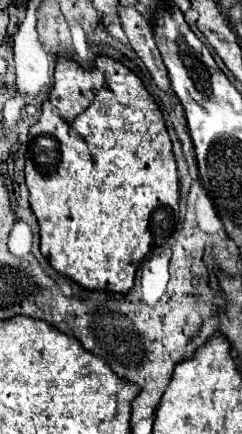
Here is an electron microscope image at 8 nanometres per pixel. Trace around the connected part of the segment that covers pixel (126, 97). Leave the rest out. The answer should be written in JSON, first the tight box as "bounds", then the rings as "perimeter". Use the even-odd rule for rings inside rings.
{"bounds":[26,57,178,295],"perimeter":[[[60,57],[56,63],[56,75],[50,95],[44,99],[42,115],[30,129],[30,141],[28,141],[28,153],[26,153],[26,185],[30,189],[30,209],[38,219],[40,225],[40,253],[48,259],[52,269],[56,273],[62,273],[64,277],[70,277],[78,285],[90,291],[112,291],[126,295],[134,285],[134,275],[138,269],[138,263],[158,245],[166,243],[166,235],[172,235],[176,229],[178,219],[178,173],[176,173],[176,161],[172,157],[172,143],[166,133],[164,119],[152,99],[152,95],[144,89],[142,81],[124,65],[108,59],[108,57],[96,57],[94,69],[86,71],[78,63]]]}

